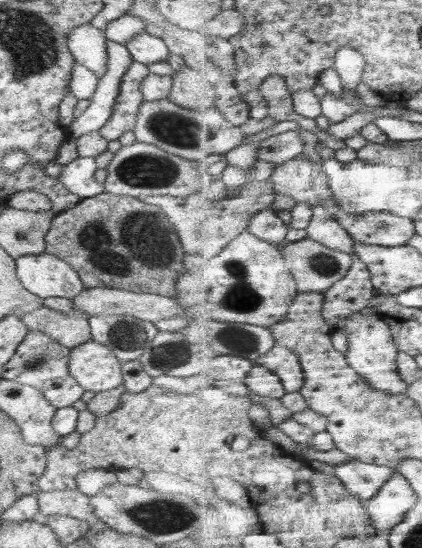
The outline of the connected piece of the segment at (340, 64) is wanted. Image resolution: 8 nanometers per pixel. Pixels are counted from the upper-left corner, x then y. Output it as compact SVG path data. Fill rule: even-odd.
M343 47L336 56L335 68L342 76L345 88L352 89L357 94L357 87L362 82L366 68L368 67L366 56L363 52L353 47Z

